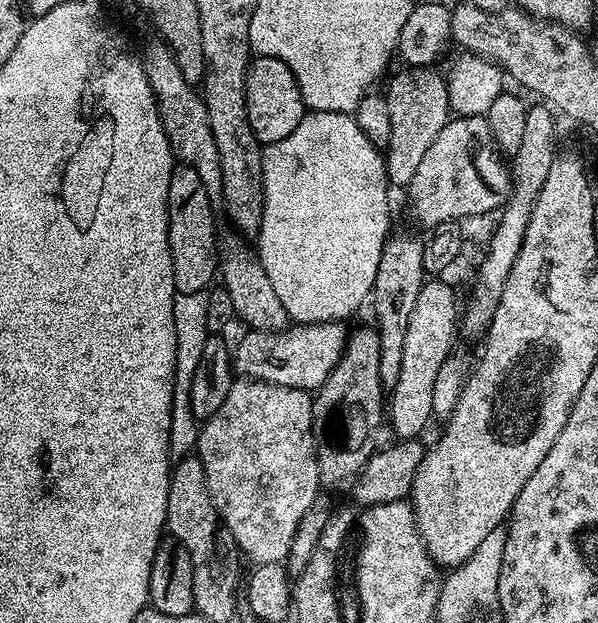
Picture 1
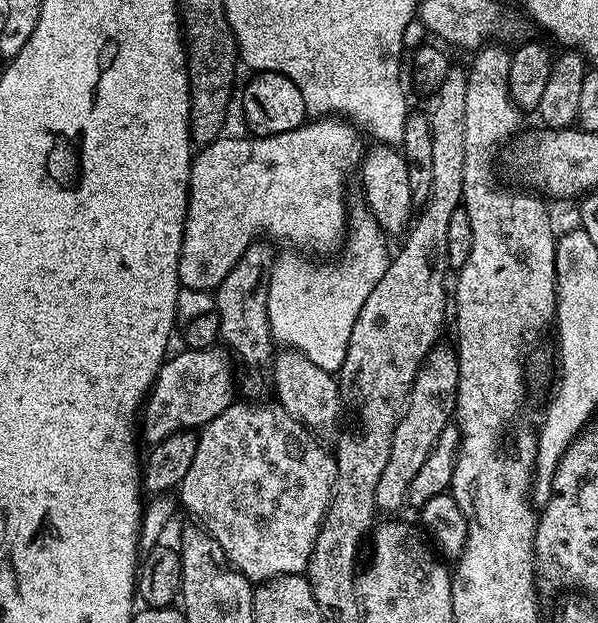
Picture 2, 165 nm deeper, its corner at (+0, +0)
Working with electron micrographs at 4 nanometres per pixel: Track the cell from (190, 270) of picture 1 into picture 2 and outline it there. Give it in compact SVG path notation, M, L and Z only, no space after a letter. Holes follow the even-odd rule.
M312 118L277 136L249 138L247 135L228 135L221 134L214 142L203 145L192 157L188 209L178 262L180 284L203 292L215 290L222 278L230 274L238 258L242 258L245 250L260 237L277 245L289 244L292 247L289 249L306 254L318 252L322 258L327 257L324 256L327 252L335 253L343 245L348 228L350 204L344 201L348 175L359 169L366 151L356 125L343 118Z

